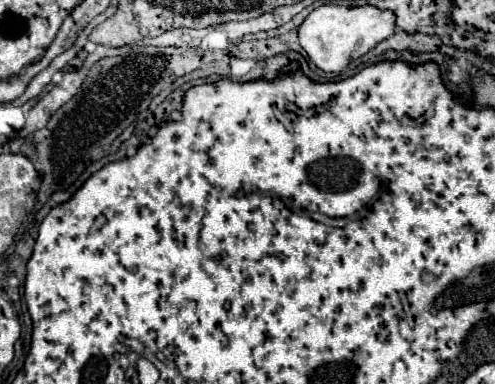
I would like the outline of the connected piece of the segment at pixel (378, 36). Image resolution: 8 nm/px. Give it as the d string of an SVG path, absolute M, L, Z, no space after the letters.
M322 5L314 9L298 29L298 41L308 57L331 76L342 73L352 61L366 55L380 41L396 33L394 15L374 5L344 7L344 5Z

